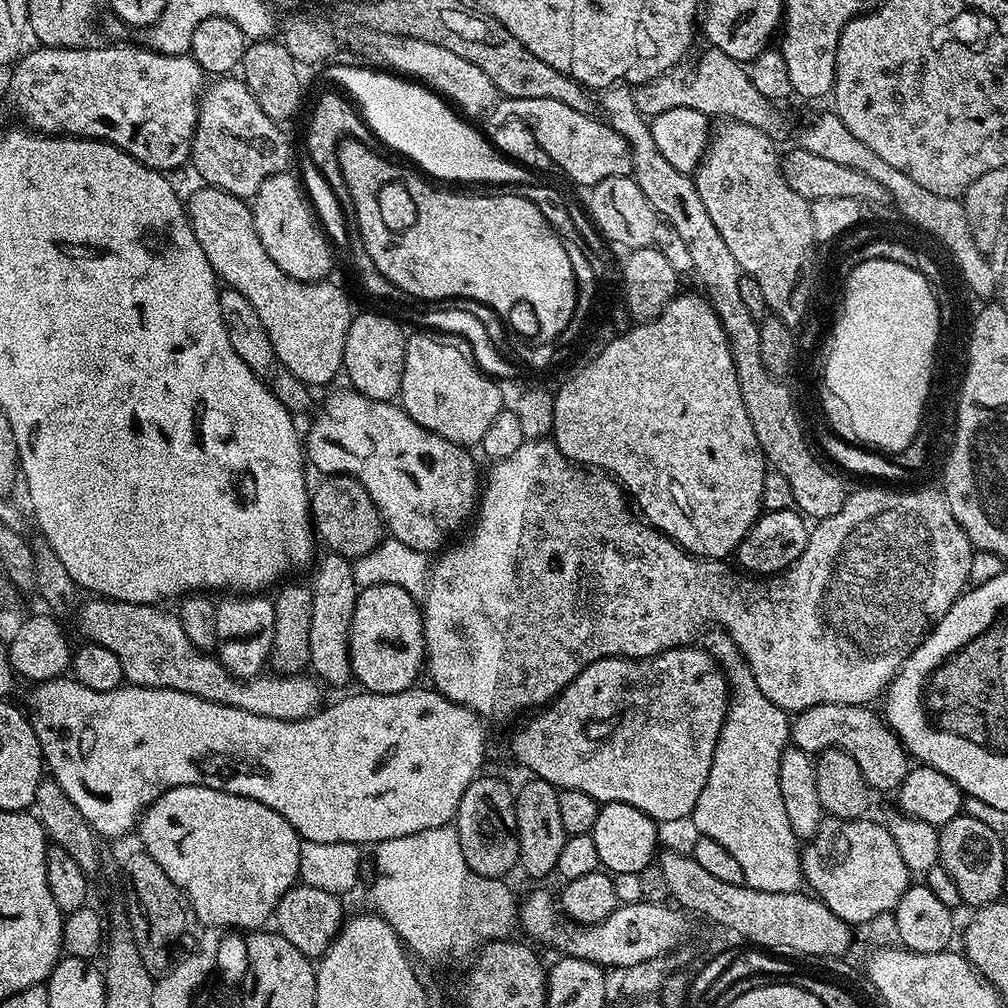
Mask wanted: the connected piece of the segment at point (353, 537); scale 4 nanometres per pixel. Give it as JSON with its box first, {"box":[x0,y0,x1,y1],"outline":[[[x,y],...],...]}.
{"box":[310,475,386,561],"outline":[[[325,475],[321,480],[324,481],[310,492],[312,526],[319,543],[321,540],[329,553],[347,556],[349,561],[357,560],[362,554],[370,554],[370,550],[385,539],[386,525],[378,506],[374,506],[366,492],[366,486],[352,476]]]}

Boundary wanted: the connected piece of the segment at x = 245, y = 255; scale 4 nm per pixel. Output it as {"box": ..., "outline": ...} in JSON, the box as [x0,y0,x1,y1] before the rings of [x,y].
{"box":[186,186,354,386],"outline":[[[200,186],[200,189],[198,189],[192,197],[187,197],[186,207],[188,209],[188,220],[192,224],[194,234],[198,238],[198,246],[202,246],[202,250],[204,251],[204,253],[206,253],[206,262],[210,262],[210,266],[213,268],[213,270],[216,271],[217,277],[219,277],[219,279],[223,281],[223,283],[227,285],[227,287],[233,288],[234,290],[238,290],[238,294],[243,294],[243,296],[249,300],[250,306],[254,306],[254,310],[258,310],[258,318],[262,318],[262,326],[266,326],[266,334],[270,334],[270,342],[274,346],[274,354],[276,355],[279,367],[285,368],[286,370],[290,370],[290,374],[294,374],[300,379],[301,382],[303,382],[303,384],[309,386],[315,386],[315,384],[328,384],[331,382],[332,379],[335,378],[336,375],[339,377],[344,367],[344,347],[346,346],[346,334],[350,330],[350,326],[352,325],[352,317],[354,315],[354,309],[352,309],[351,302],[348,301],[347,294],[344,293],[343,290],[340,289],[339,286],[336,284],[328,284],[329,282],[309,282],[306,280],[295,280],[294,278],[290,278],[290,274],[286,274],[282,270],[278,270],[278,265],[275,264],[274,258],[270,258],[270,254],[266,254],[266,246],[262,246],[262,238],[258,238],[258,230],[254,226],[254,218],[252,217],[251,207],[249,207],[249,205],[245,203],[245,201],[238,199],[234,194],[226,194],[226,190],[222,190],[221,188],[214,188],[211,186]]]}

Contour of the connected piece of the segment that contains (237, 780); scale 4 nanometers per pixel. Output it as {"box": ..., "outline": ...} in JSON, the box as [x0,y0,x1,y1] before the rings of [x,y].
{"box":[26,678,488,846],"outline":[[[57,678],[42,680],[28,696],[26,715],[32,721],[34,734],[38,734],[40,749],[51,779],[62,786],[66,798],[82,810],[82,818],[90,822],[97,837],[124,836],[135,829],[141,814],[153,804],[166,790],[177,788],[183,784],[201,784],[219,792],[229,792],[235,796],[254,798],[254,802],[262,802],[262,806],[270,806],[270,810],[278,810],[290,826],[299,834],[304,842],[342,842],[343,844],[359,844],[375,846],[390,838],[406,838],[406,834],[418,834],[418,830],[434,830],[434,826],[452,824],[456,811],[462,801],[462,794],[470,786],[472,780],[481,775],[484,764],[484,751],[488,748],[488,732],[485,721],[477,712],[472,712],[464,704],[455,704],[441,692],[431,687],[413,686],[398,694],[374,694],[356,690],[353,696],[344,696],[337,704],[321,707],[319,711],[306,720],[275,720],[258,714],[250,714],[250,710],[238,710],[234,706],[226,706],[218,702],[210,702],[198,698],[189,692],[166,690],[165,688],[137,688],[121,686],[114,690],[90,690],[90,686],[82,686],[74,678]]]}

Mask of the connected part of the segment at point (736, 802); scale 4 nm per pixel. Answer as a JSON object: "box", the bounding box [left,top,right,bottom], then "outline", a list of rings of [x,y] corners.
{"box":[690,627,804,894],"outline":[[[709,627],[703,633],[702,644],[720,665],[728,681],[730,699],[720,737],[714,746],[714,758],[710,762],[706,786],[702,786],[702,794],[698,794],[690,824],[697,828],[700,836],[714,838],[714,842],[726,846],[726,850],[734,854],[734,859],[744,871],[744,884],[747,887],[762,890],[766,894],[799,892],[804,884],[804,872],[800,869],[802,848],[794,830],[790,830],[790,818],[786,818],[786,806],[782,806],[782,789],[778,787],[778,766],[784,749],[790,744],[789,713],[774,706],[774,702],[770,702],[770,698],[758,690],[752,667],[745,662],[744,655],[723,628]]]}

